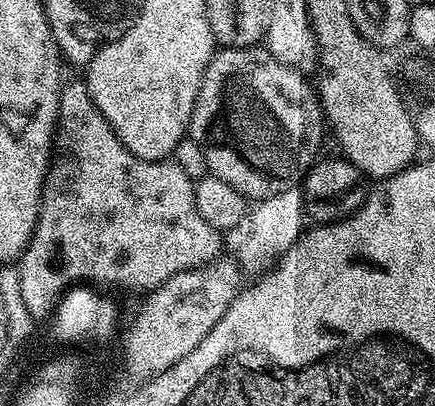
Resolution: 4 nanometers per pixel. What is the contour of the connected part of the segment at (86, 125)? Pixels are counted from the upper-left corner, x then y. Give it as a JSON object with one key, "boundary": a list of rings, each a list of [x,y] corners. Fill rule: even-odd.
{"boundary":[[[83,78],[72,79],[60,88],[60,100],[58,101],[58,117],[56,118],[56,134],[54,136],[54,154],[50,160],[48,176],[44,178],[44,192],[40,195],[40,216],[36,227],[32,230],[32,240],[24,248],[19,260],[20,285],[22,287],[22,301],[26,309],[32,314],[33,320],[49,318],[50,312],[57,306],[69,288],[77,285],[95,285],[97,288],[121,287],[124,291],[140,291],[147,293],[160,287],[167,279],[174,277],[183,271],[198,269],[208,263],[213,263],[221,258],[220,251],[221,232],[215,231],[209,223],[202,221],[202,213],[198,213],[196,204],[196,189],[194,181],[186,177],[186,173],[175,161],[168,159],[139,159],[130,149],[126,149],[120,143],[120,138],[114,133],[114,129],[102,117],[102,113],[92,104],[92,98],[88,92],[88,84]]]}

